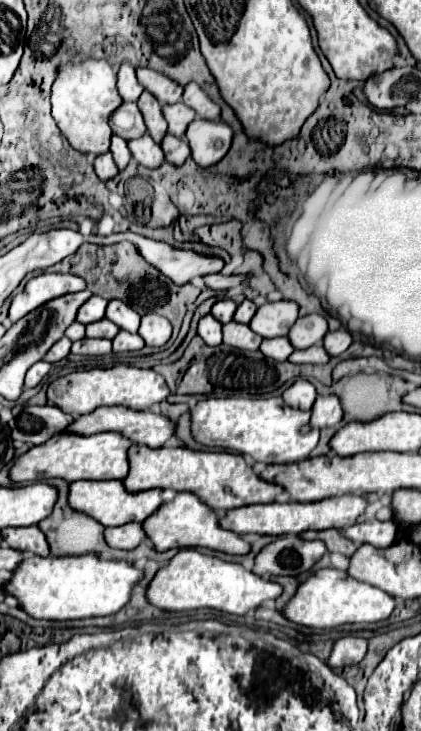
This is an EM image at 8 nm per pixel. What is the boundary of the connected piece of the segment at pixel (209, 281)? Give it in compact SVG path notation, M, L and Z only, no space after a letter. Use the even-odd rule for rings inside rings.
M209 274L203 278L205 286L211 288L211 290L229 290L229 288L235 288L239 284L245 282L245 276L223 276L223 274Z

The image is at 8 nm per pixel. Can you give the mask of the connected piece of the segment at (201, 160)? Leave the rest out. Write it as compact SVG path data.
M195 118L187 128L187 140L191 146L193 160L207 168L217 164L231 148L233 130L223 120Z

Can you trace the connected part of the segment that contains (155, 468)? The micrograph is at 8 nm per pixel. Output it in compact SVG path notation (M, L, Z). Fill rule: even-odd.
M133 446L129 450L129 478L125 478L125 488L129 492L141 492L151 488L173 488L177 492L197 492L197 496L219 512L235 510L249 504L267 504L283 492L279 484L263 480L255 474L253 466L245 462L241 454L229 452L203 452L191 448L149 448Z

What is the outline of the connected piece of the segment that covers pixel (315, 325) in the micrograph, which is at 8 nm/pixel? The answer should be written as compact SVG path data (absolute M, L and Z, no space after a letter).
M311 314L299 318L293 324L293 328L289 330L289 340L293 348L301 350L301 348L311 348L315 344L321 344L325 334L327 334L327 320L319 314Z

